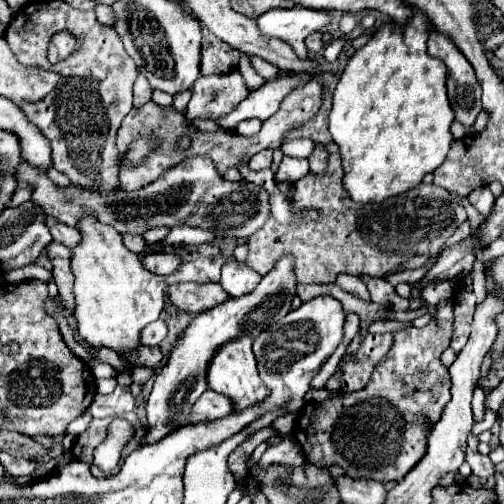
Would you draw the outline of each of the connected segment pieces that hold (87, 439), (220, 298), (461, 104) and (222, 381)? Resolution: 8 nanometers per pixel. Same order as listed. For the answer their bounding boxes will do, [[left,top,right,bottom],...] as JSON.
[[72,420,110,476],[168,282,230,314],[428,30,482,126],[206,336,268,412]]

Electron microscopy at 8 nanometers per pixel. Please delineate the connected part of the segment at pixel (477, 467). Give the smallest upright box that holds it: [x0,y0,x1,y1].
[466,450,494,478]

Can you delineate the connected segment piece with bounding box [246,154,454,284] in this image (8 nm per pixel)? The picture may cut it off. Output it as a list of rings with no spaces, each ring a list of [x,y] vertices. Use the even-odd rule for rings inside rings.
[[[338,154],[330,156],[330,164],[324,174],[310,172],[296,182],[292,210],[296,214],[296,224],[284,226],[270,218],[262,230],[248,238],[250,254],[246,262],[256,272],[266,274],[280,254],[292,254],[296,258],[300,284],[332,284],[340,272],[352,276],[368,274],[372,278],[382,276],[418,254],[440,254],[444,242],[454,232],[454,212],[448,190],[420,182],[412,190],[392,196],[380,204],[360,204],[354,202],[344,188],[344,168]],[[310,206],[320,210],[318,222],[304,222],[300,218],[300,210]]]

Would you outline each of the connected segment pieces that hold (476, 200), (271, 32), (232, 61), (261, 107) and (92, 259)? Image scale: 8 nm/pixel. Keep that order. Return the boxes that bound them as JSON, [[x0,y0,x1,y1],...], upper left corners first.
[[468,186,492,214],[254,6,330,58],[202,30,240,76],[216,73,310,130],[72,218,166,376]]

